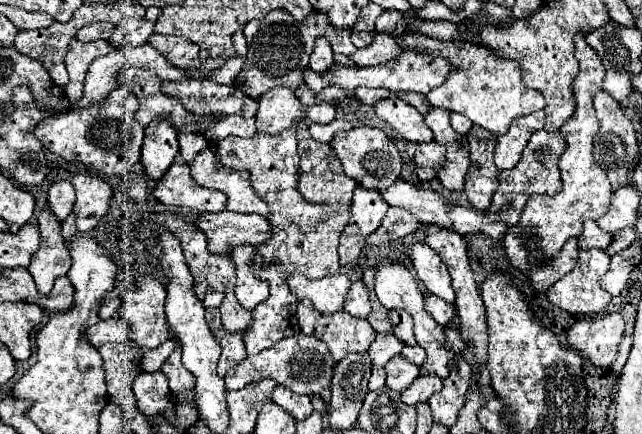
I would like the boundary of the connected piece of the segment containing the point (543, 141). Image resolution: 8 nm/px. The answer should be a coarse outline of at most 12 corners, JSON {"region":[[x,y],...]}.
{"region":[[536,132],[520,162],[498,172],[488,210],[518,224],[532,194],[562,188],[560,134]]}

